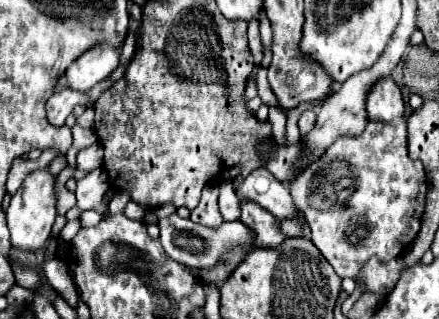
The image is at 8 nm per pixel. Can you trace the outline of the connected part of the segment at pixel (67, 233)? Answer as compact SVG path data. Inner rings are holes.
M77 218L77 220L71 220L71 222L67 222L67 226L61 230L59 238L63 238L63 240L71 242L71 240L73 240L73 236L75 236L79 230L81 230L81 222L79 222L79 218Z

